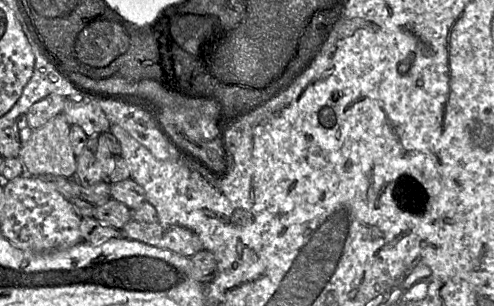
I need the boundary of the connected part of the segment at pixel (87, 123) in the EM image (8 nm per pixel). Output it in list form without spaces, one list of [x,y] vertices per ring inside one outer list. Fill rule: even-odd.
[[[85,96],[82,102],[67,101],[63,114],[70,125],[78,125],[90,137],[109,132],[111,123],[94,98]]]

